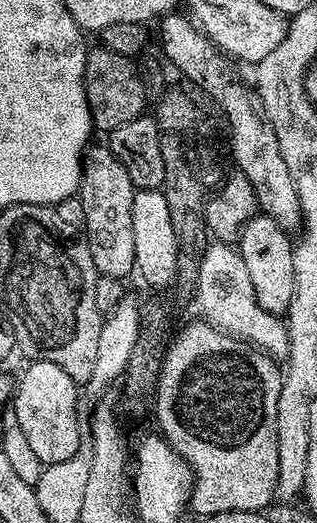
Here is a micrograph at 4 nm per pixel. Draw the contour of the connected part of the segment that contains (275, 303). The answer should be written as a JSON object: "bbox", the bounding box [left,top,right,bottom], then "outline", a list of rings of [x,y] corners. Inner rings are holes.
{"bbox":[239,214,295,317],"outline":[[[258,214],[251,217],[246,224],[241,227],[239,237],[239,251],[243,258],[243,263],[247,266],[247,275],[251,278],[251,286],[255,286],[255,298],[263,310],[271,314],[284,317],[291,306],[291,294],[295,290],[295,258],[293,257],[294,241],[290,233],[284,228],[279,227],[277,223],[264,214]]]}

